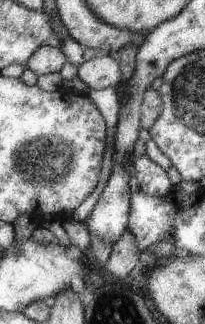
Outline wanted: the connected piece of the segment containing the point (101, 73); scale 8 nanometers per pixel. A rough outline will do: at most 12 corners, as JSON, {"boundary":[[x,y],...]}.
{"boundary":[[111,55],[81,63],[77,77],[99,91],[121,81]]}

